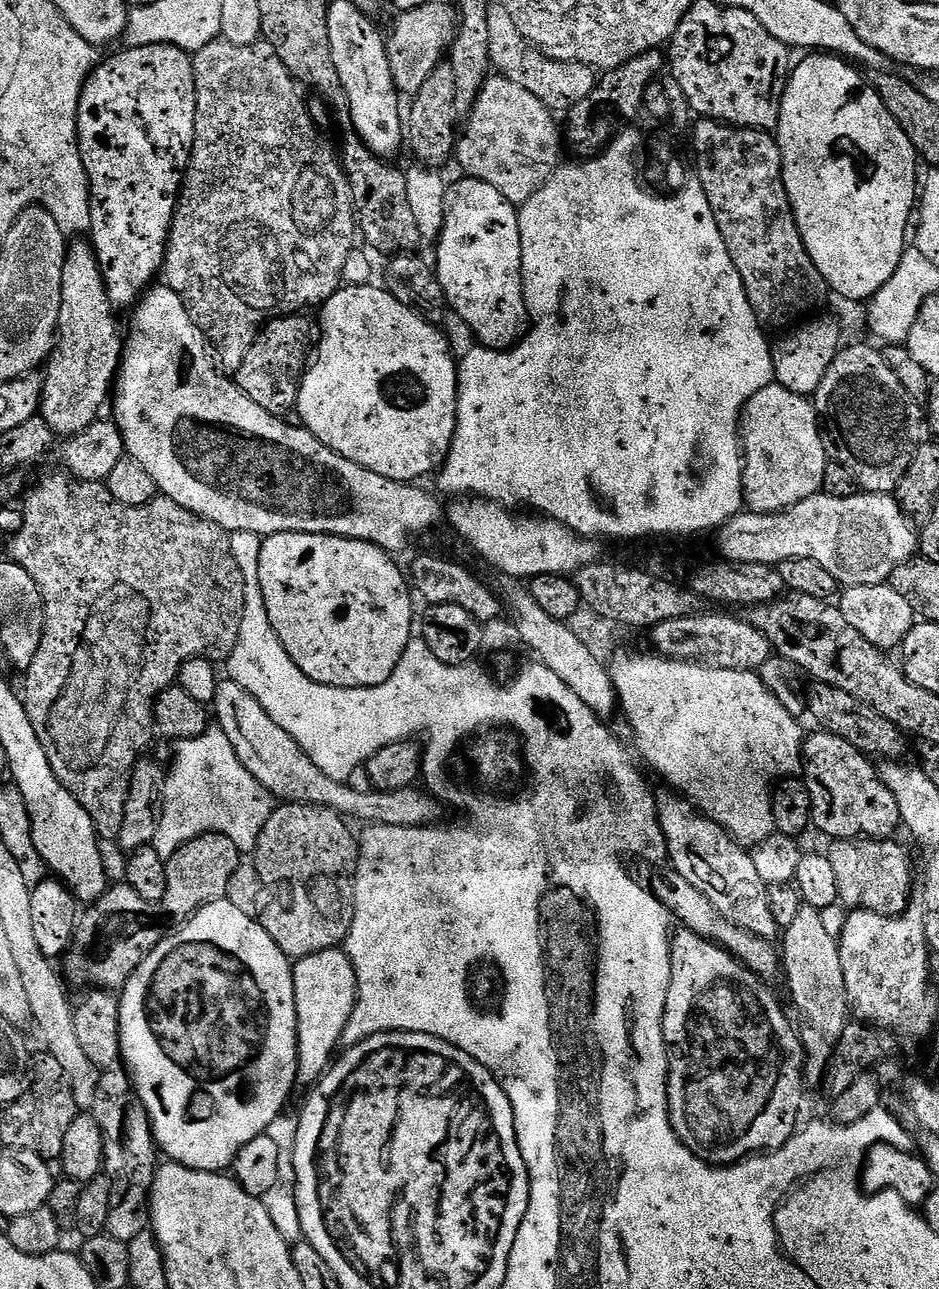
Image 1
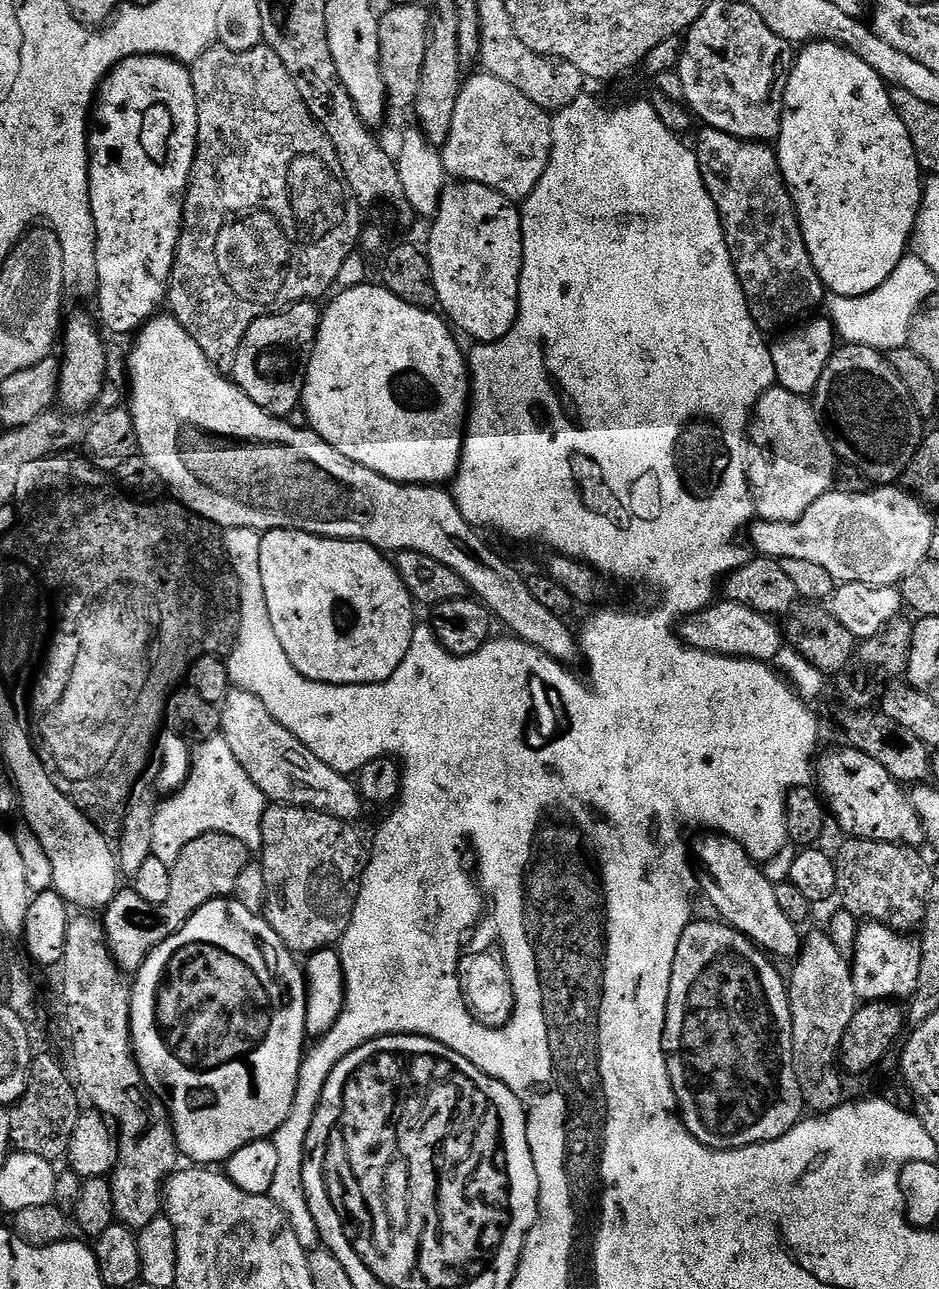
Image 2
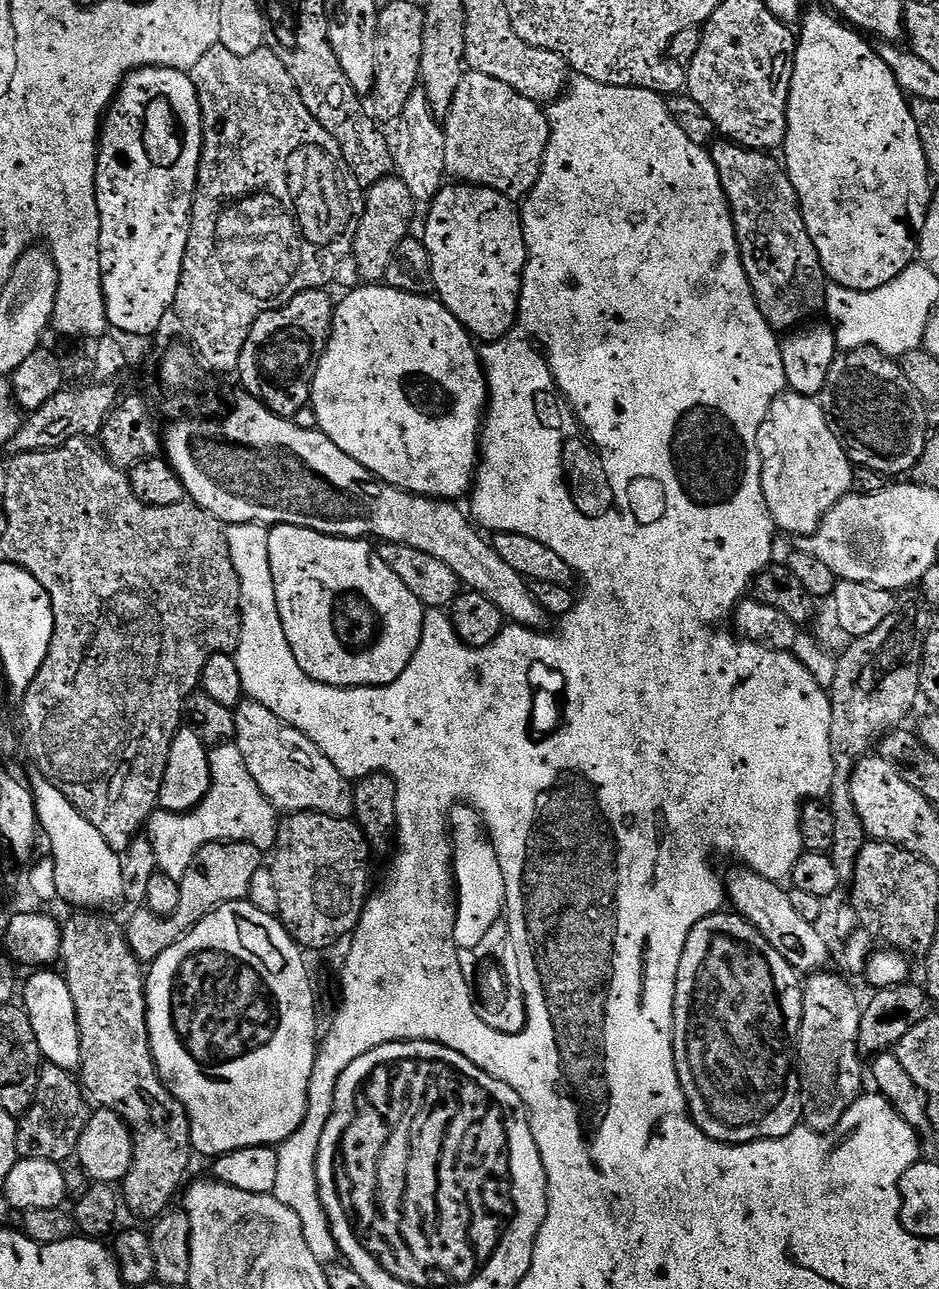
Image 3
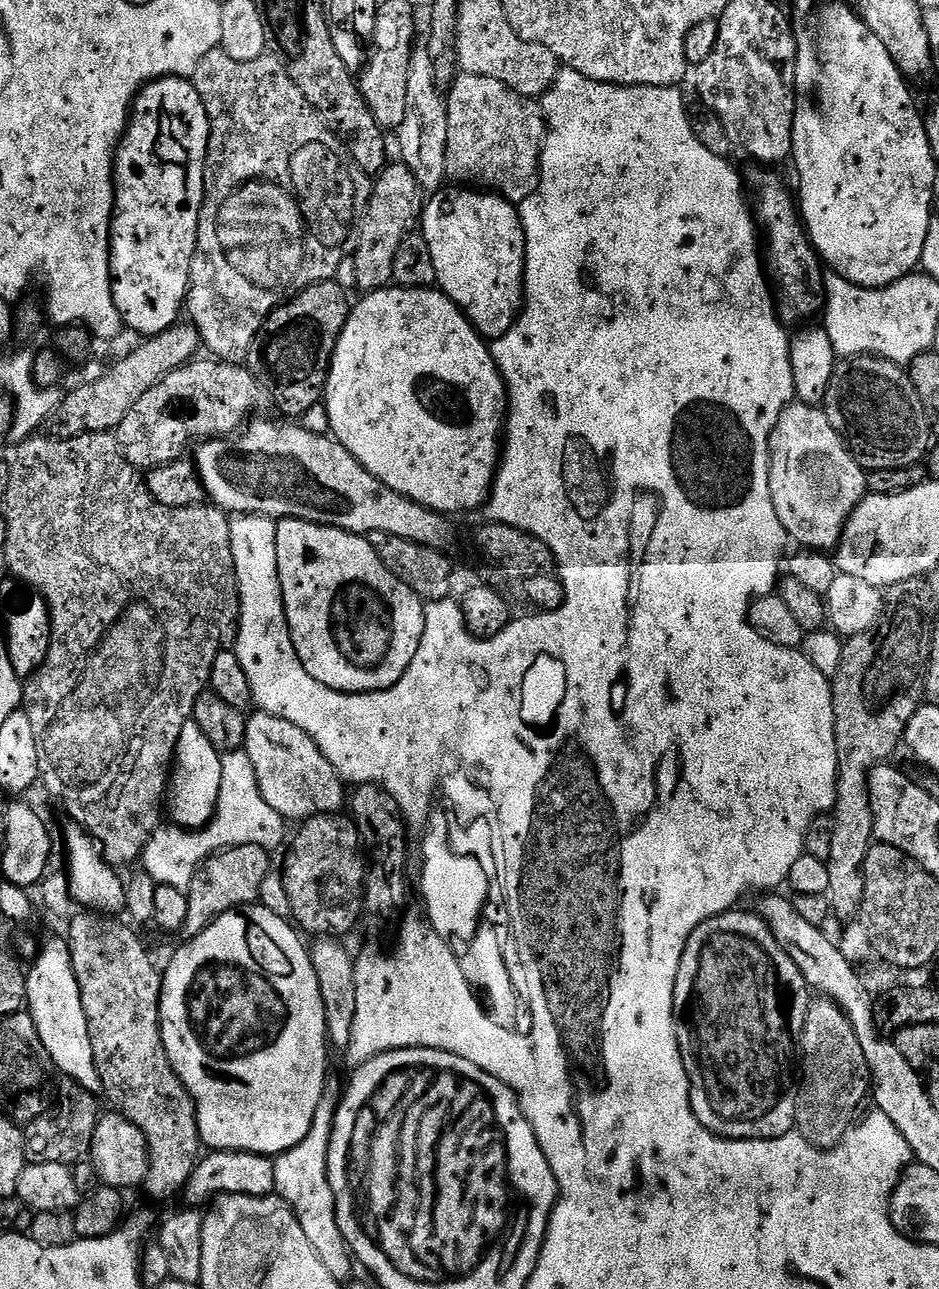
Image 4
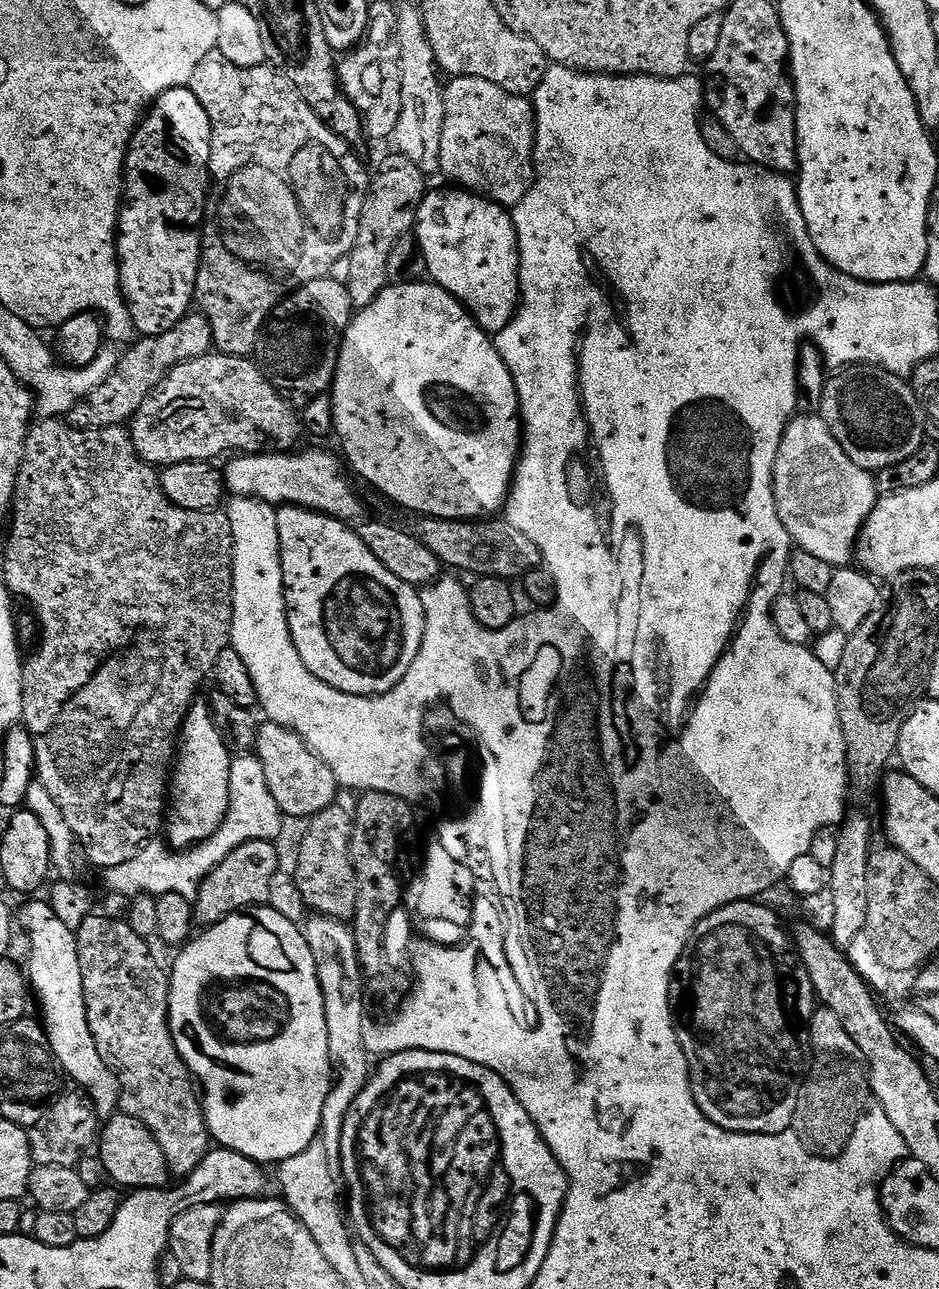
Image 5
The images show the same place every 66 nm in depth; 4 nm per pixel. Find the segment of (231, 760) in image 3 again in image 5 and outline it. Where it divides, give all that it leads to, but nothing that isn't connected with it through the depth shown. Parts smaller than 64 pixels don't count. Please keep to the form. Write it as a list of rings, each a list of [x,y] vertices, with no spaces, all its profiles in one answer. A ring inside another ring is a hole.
[[[255,754],[237,755],[230,766],[228,813],[210,838],[195,848],[183,850],[173,850],[163,839],[153,838],[141,846],[130,862],[103,869],[104,884],[110,891],[125,898],[141,894],[155,897],[182,894],[182,898],[195,901],[202,882],[212,873],[214,866],[218,866],[229,854],[234,854],[238,846],[246,846],[246,842],[279,841],[279,836],[284,832],[284,823],[286,817],[266,786],[266,774],[262,771],[260,759]]]

